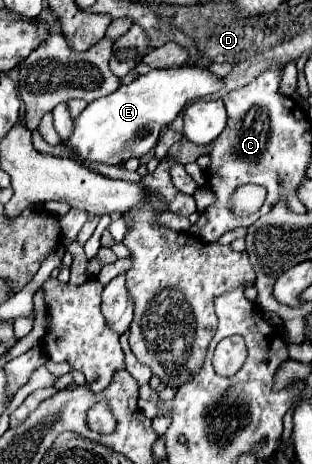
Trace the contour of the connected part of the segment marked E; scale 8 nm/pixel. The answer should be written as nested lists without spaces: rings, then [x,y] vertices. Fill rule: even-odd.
[[[198,66],[152,70],[144,76],[138,76],[130,84],[120,86],[120,90],[114,94],[90,102],[74,118],[72,134],[60,144],[74,152],[84,166],[90,162],[120,166],[130,158],[142,158],[148,154],[156,146],[162,128],[170,126],[176,114],[180,114],[188,102],[212,94],[220,88],[222,80],[208,70],[200,70]]]

